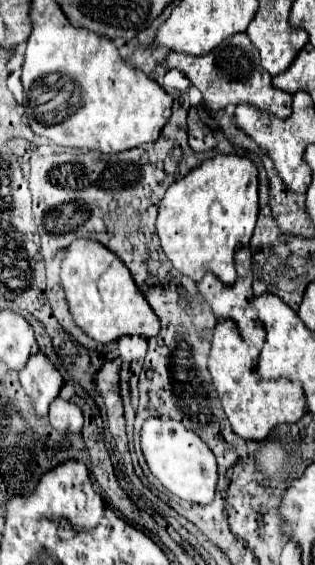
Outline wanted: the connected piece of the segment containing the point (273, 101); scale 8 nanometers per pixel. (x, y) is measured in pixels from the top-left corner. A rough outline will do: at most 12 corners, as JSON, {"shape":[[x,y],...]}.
{"shape":[[245,33],[215,53],[169,53],[211,111],[249,103],[279,119],[291,95],[271,85]]}

